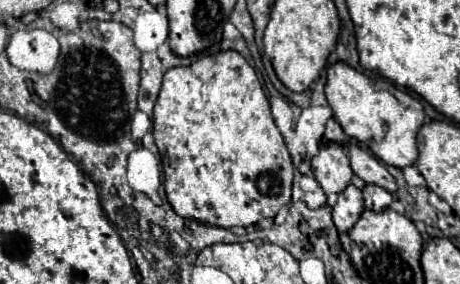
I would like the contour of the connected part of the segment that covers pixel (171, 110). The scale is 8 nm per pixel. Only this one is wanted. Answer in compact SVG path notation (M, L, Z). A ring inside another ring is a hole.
M233 51L203 55L189 67L169 69L153 111L153 139L161 155L165 193L173 211L203 225L235 229L273 219L291 203L295 167L271 117L271 105L253 67Z

